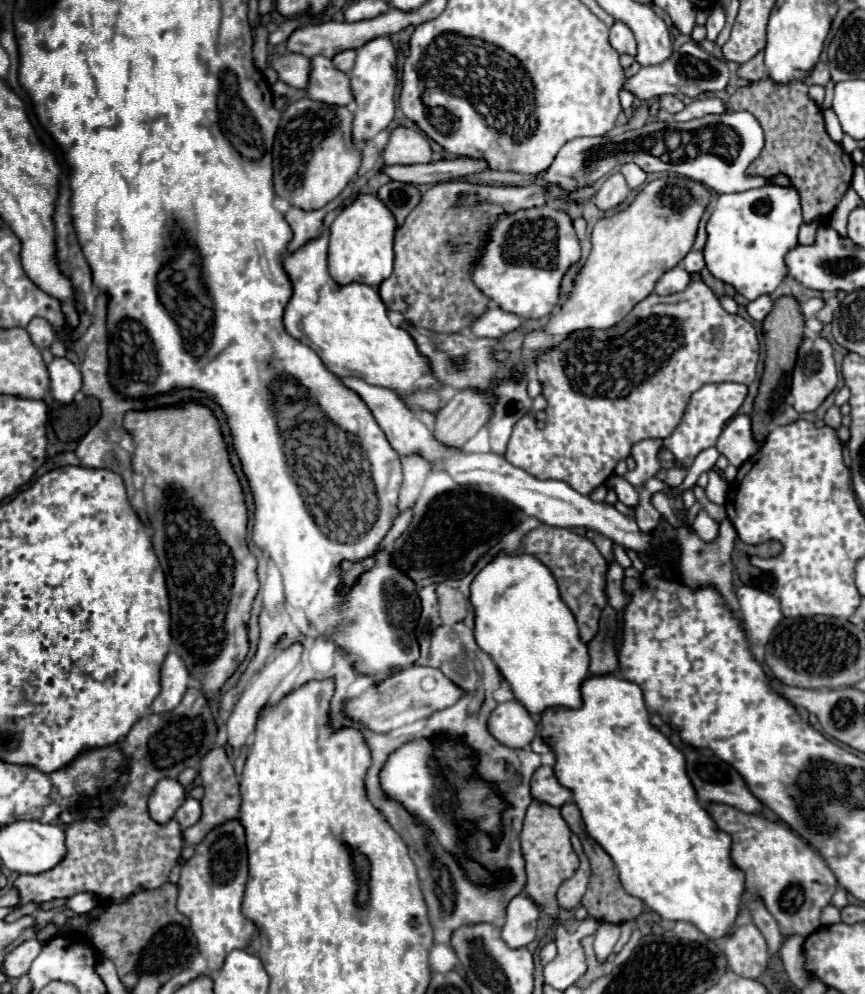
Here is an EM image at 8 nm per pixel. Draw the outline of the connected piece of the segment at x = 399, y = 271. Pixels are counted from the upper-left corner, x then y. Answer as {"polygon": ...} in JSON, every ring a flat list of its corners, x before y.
{"polygon":[[446,181,436,183,422,193,420,203,406,217,404,225,396,229,394,235,394,271,380,283,380,297,390,311,400,311,414,325,436,331,436,333,460,333,472,327,474,319,488,309,488,299,472,283,470,275,476,261,482,259,486,241,490,239,490,229,498,217,516,213,520,209,542,207,548,203,546,185,528,187,496,187,496,185,476,185,468,181]]}

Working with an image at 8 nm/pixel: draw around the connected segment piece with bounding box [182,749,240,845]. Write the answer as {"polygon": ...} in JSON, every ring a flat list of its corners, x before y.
{"polygon":[[212,749,212,753,208,753,208,757,204,757,204,761,200,763,200,777,204,781,204,799,202,799,202,819,184,829,182,831,182,839,188,845,198,845,206,833,210,833,214,827,238,819,238,809,240,809,240,793,238,793,238,779,236,773,232,769,230,759,226,757,224,749]]}

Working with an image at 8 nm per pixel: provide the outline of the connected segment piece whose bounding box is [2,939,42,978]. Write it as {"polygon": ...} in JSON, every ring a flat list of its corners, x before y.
{"polygon":[[36,939,24,941,12,953,6,955,6,959,2,963,4,965,4,973,12,978,19,978,27,974,32,962,38,956,41,949,42,943,36,941]]}

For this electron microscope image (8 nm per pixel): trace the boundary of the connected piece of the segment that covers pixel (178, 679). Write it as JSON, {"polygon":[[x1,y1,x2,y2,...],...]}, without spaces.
{"polygon":[[168,653,164,663,162,663,162,691,152,703,152,713,168,713,172,711,178,703,180,697,188,689,188,669,178,653]]}

